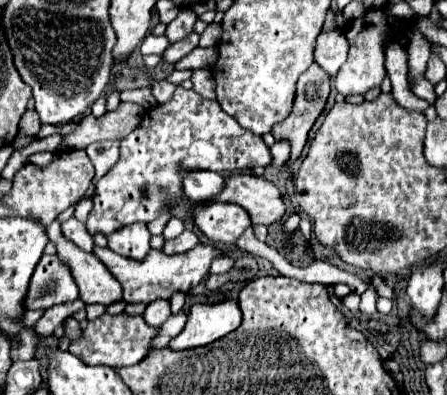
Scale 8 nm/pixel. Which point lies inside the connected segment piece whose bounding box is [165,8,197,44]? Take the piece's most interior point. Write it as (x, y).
(182, 26)

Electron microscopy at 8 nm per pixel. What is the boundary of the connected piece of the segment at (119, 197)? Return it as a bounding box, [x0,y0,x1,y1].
[85,86,271,236]

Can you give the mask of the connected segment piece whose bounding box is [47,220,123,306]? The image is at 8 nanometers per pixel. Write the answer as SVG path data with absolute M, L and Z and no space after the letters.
M55 220L47 226L49 240L57 244L57 256L67 262L73 272L73 278L79 286L79 298L85 304L103 304L109 306L113 302L123 300L123 288L117 278L95 258L95 254L83 252L71 240L61 234L61 222Z

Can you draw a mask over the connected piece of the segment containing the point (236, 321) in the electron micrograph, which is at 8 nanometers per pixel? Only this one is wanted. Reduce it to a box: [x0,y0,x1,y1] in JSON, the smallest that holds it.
[169,300,241,350]

